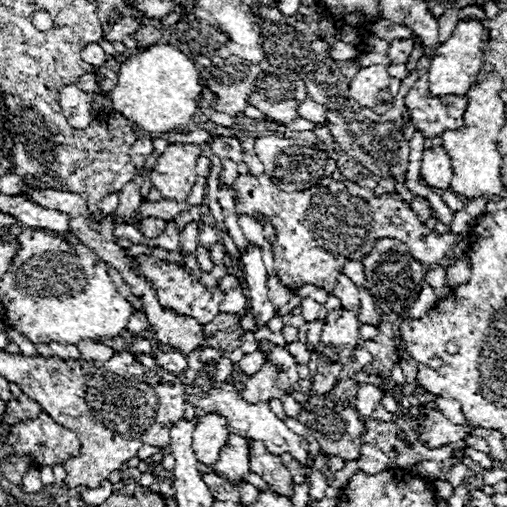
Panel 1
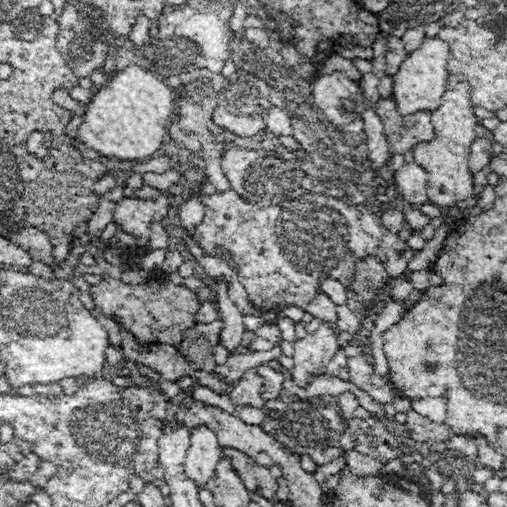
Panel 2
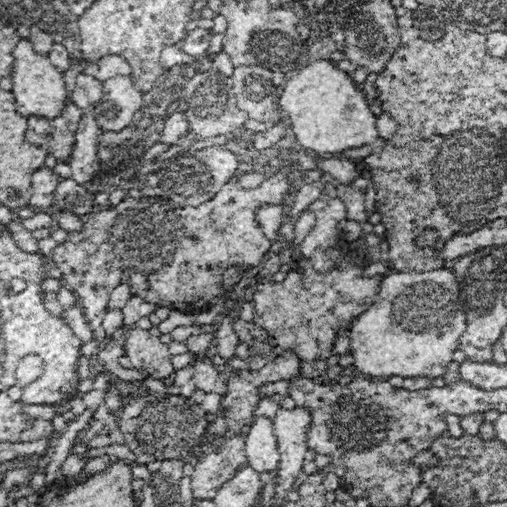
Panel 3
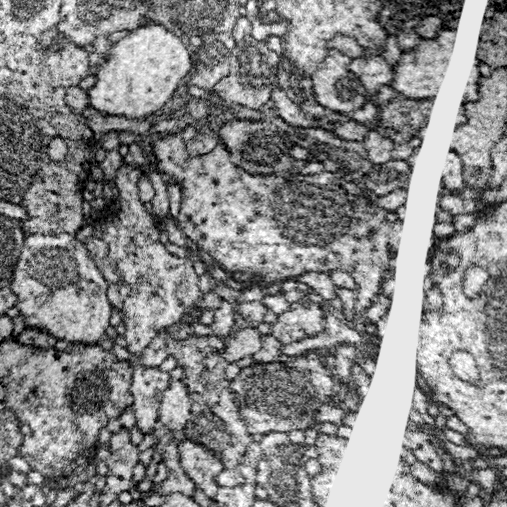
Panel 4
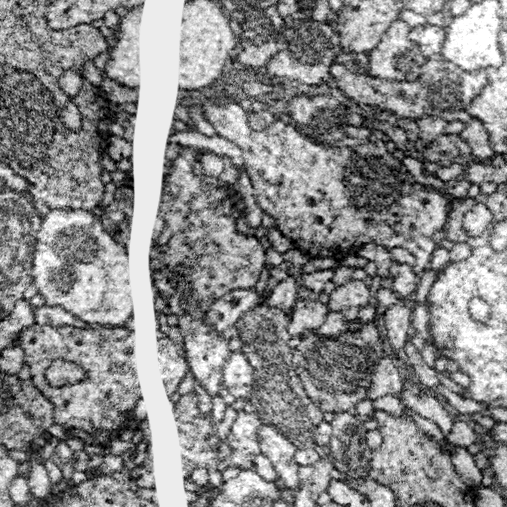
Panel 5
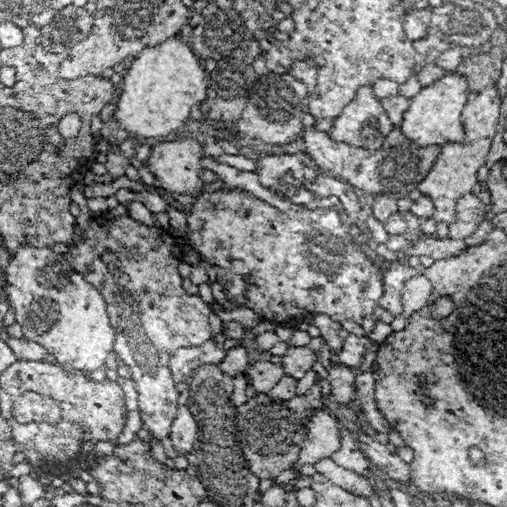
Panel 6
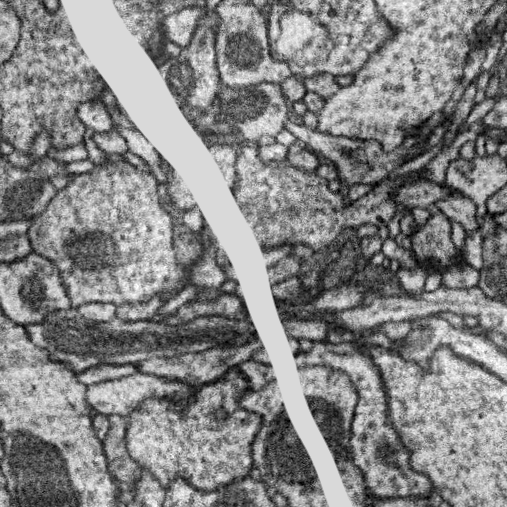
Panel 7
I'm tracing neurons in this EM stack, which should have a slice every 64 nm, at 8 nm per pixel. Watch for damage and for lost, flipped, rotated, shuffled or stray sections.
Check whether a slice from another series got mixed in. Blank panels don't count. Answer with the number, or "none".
7

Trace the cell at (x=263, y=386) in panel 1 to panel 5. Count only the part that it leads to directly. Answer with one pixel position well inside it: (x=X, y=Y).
(x=310, y=315)

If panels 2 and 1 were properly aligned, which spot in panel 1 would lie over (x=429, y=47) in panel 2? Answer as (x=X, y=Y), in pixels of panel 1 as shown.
(x=463, y=33)

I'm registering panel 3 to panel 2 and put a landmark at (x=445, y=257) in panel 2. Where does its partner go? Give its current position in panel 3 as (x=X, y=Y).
(x=14, y=260)

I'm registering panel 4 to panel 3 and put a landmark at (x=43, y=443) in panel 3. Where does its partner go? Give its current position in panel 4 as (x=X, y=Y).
(x=457, y=439)

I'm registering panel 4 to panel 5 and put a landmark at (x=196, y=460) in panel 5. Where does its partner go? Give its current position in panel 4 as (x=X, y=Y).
(x=124, y=486)

